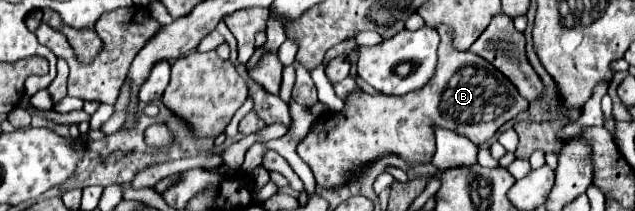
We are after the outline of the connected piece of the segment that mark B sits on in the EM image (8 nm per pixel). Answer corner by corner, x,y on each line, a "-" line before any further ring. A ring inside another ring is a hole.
439,25
437,31
441,31
439,65
435,77
423,89
413,91
405,97
383,97
383,95
369,95
365,91
353,91
347,95
345,107
341,111
325,111
315,119
311,131
297,145
297,155
311,167
317,187
339,189
347,185
369,163
385,155
397,155
403,161
407,161
411,167
429,163
435,153
435,131
433,131
435,127
451,129
471,139
475,145
481,145
489,141
503,123
507,123
509,119
517,117
527,109
529,105
527,99
519,95
517,87
499,69
495,69
489,61
485,61
483,57
471,51
457,51
451,43
453,31
447,25

